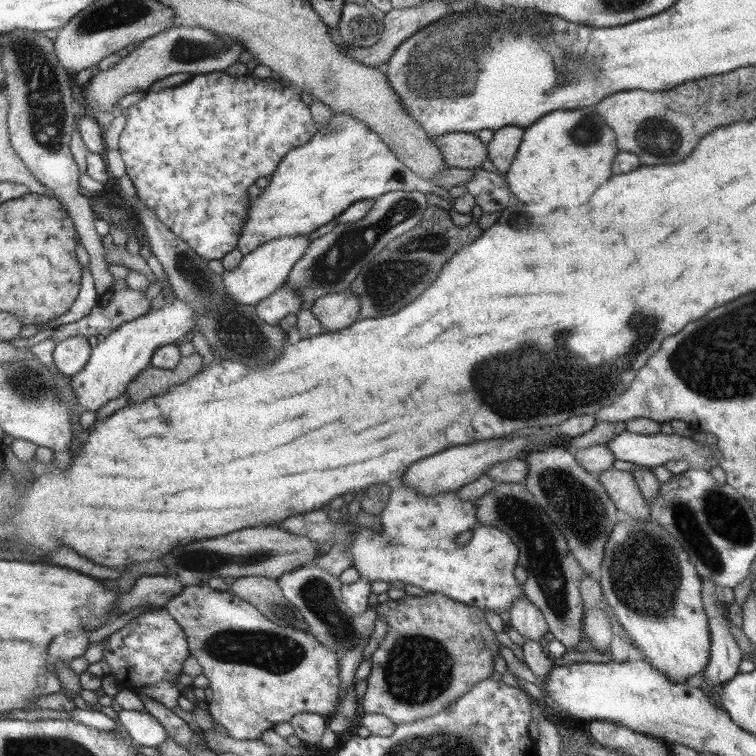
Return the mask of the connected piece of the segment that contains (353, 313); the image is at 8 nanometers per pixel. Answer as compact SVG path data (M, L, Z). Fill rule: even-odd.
M344 289L334 294L326 294L315 300L310 309L320 320L326 332L344 330L358 320L361 309L360 297Z

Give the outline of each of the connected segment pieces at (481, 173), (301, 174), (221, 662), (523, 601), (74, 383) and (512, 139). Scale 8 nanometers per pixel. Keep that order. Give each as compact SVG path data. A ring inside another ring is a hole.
M482 167L472 170L475 176L465 186L482 212L500 212L513 201L509 186L498 174L486 172Z
M337 112L330 121L317 128L316 134L303 146L288 152L280 162L278 169L270 178L270 185L257 198L251 198L248 206L248 222L244 224L237 249L242 255L249 254L266 242L284 237L310 234L324 224L331 224L347 208L358 200L378 198L382 194L394 191L428 192L452 201L448 190L418 177L409 167L394 155L383 139L369 128L368 124L357 120L350 114Z
M208 585L188 586L184 588L180 595L170 600L165 605L165 610L180 624L186 634L191 656L198 660L202 666L202 674L208 677L209 686L214 693L212 702L208 702L208 710L221 726L227 729L227 735L236 740L254 740L262 738L261 735L270 729L274 729L278 723L290 722L291 718L298 713L316 713L331 716L338 711L338 696L340 696L340 674L339 658L320 641L317 641L312 634L299 629L292 629L288 626L279 626L263 616L250 602L230 594L227 591L214 590Z
M525 596L518 598L510 608L510 622L526 640L540 641L549 632L542 612Z
M174 299L172 304L148 311L146 314L125 322L113 330L104 340L92 347L90 358L78 372L70 377L71 390L78 399L78 408L97 411L109 400L118 398L127 392L129 382L132 382L140 371L151 366L151 358L160 346L175 344L188 332L194 331L196 311L190 303Z
M506 126L494 132L490 144L488 144L488 158L493 162L496 169L507 173L511 168L512 161L516 158L518 148L525 130L518 126Z

